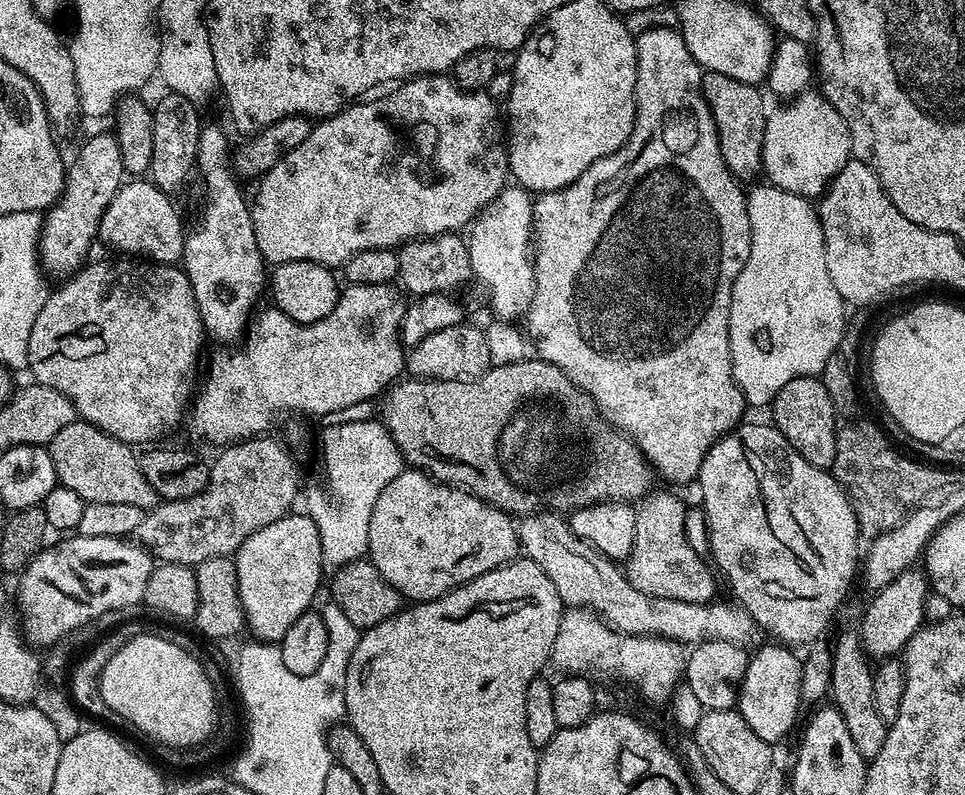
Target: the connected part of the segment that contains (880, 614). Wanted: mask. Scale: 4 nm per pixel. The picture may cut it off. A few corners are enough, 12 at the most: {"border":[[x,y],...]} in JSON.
{"border":[[903,572],[860,620],[872,658],[903,653],[925,623],[928,577]]}

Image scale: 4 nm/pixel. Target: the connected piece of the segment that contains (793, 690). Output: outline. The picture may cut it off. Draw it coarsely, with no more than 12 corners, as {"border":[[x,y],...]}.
{"border":[[780,642],[749,655],[740,717],[773,746],[802,709],[801,657]]}

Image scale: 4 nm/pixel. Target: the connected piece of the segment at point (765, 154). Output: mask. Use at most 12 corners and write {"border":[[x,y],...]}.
{"border":[[805,90],[768,116],[767,183],[805,198],[853,159],[842,114]]}

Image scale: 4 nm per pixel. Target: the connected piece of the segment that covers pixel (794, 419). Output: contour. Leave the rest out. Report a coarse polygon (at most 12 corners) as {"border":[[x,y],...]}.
{"border":[[823,379],[786,382],[771,423],[810,466],[831,469],[834,402]]}

